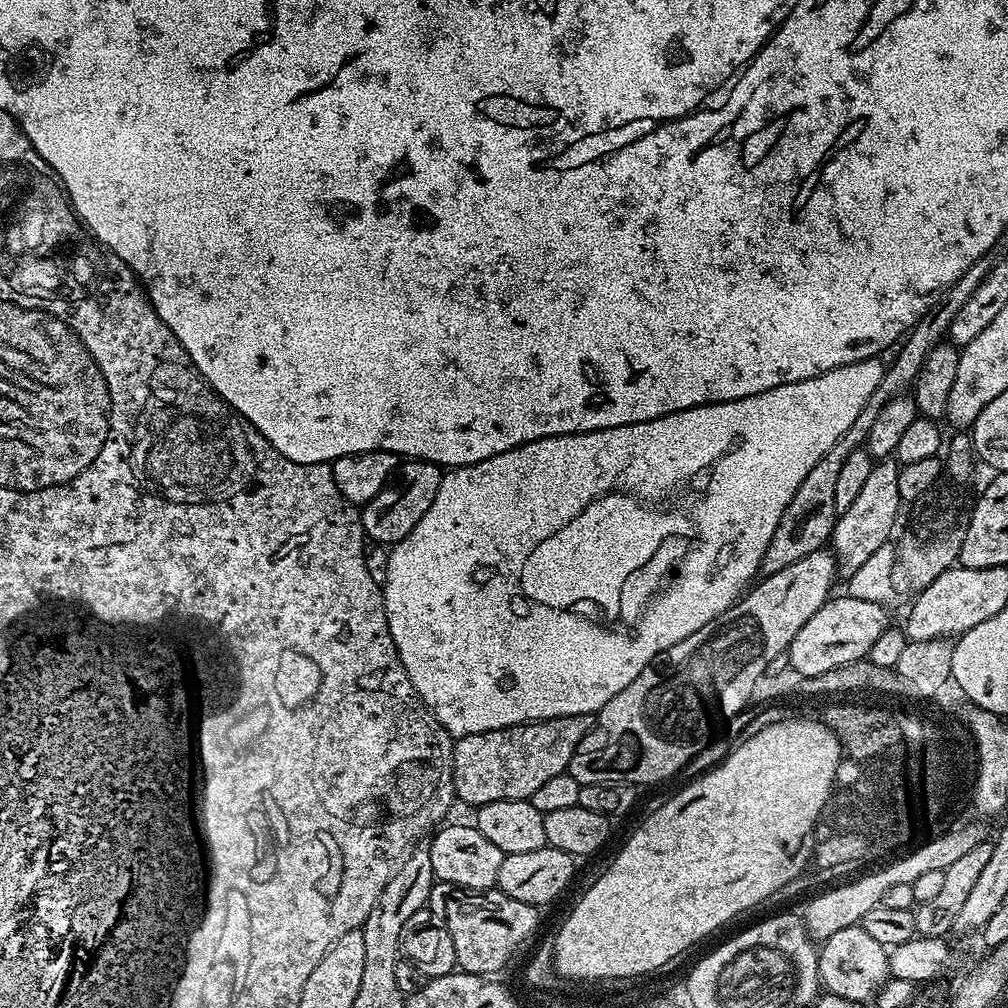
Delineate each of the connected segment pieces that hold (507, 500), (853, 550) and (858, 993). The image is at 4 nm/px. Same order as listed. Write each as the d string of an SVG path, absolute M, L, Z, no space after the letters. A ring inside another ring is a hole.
M879 359L859 360L826 370L826 374L778 386L741 400L703 404L630 426L542 438L526 442L514 450L494 454L494 458L445 471L440 477L438 494L434 494L434 502L430 502L430 510L422 514L418 526L414 526L406 538L391 545L382 585L390 638L394 638L398 658L421 702L453 738L502 730L516 724L558 719L564 715L593 715L602 711L606 702L610 702L614 694L622 694L622 690L626 690L626 686L642 674L651 660L682 642L682 638L690 638L694 630L702 630L706 622L714 622L714 618L744 595L757 579L764 560L760 548L754 546L770 546L770 538L774 538L774 530L778 530L778 522L786 506L790 506L794 490L798 490L798 486L802 486L802 478L814 470L814 462L818 462L818 458L822 458L822 454L826 454L826 450L830 450L830 446L834 446L834 442L838 442L838 438L854 426L854 418L862 414L862 406L870 402L870 394L878 390L884 369ZM728 526L752 532L750 544L746 548L720 548L720 538L726 534ZM607 584L612 584L612 628L559 608L559 604L596 604L600 600L600 591Z
M893 459L875 463L870 475L862 486L861 493L854 498L848 510L839 513L830 541L836 557L837 573L844 578L850 577L874 554L875 550L891 539L890 534L898 518L902 501L898 494L899 465Z
M863 925L838 930L823 941L819 952L819 976L825 991L848 998L857 1004L873 999L880 986L889 979L887 947L874 941Z

